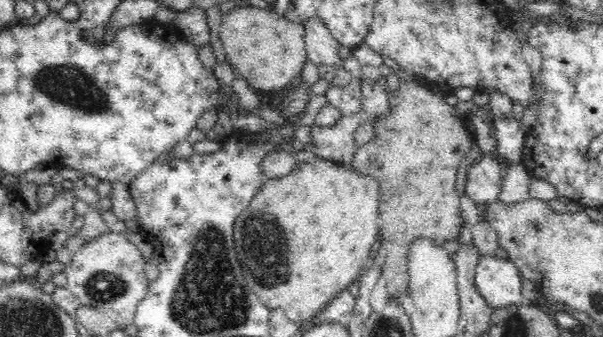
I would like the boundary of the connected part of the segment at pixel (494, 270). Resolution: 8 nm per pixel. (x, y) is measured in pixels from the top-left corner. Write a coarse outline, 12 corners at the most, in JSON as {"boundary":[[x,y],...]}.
{"boundary":[[480,256],[478,293],[494,308],[526,302],[519,268]]}

